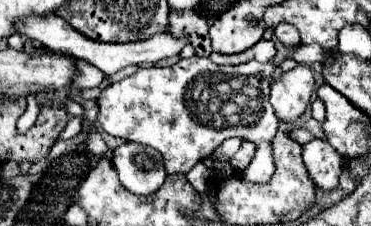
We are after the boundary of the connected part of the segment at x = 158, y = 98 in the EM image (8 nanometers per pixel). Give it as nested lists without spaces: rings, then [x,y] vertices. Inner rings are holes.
[[[183,58],[169,68],[139,68],[129,78],[111,84],[97,98],[99,114],[97,124],[109,136],[123,138],[127,142],[139,142],[155,148],[163,156],[163,166],[167,174],[185,174],[197,162],[207,158],[207,146],[217,146],[217,140],[227,140],[229,136],[239,136],[241,140],[251,140],[257,144],[255,158],[249,168],[243,170],[243,178],[251,182],[269,182],[273,174],[271,156],[271,136],[275,136],[279,120],[273,106],[269,104],[269,84],[273,74],[273,62],[247,62],[239,66],[217,66],[209,58]]]

